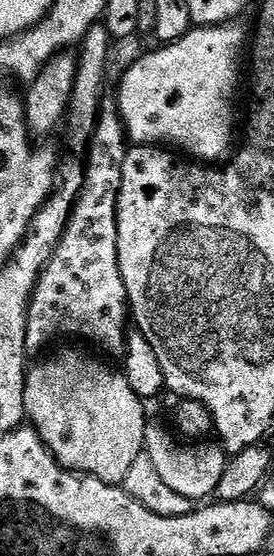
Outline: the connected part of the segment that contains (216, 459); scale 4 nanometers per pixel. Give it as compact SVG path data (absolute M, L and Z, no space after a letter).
M145 425L143 453L154 463L154 469L162 476L162 481L170 488L174 488L178 496L186 496L193 500L211 499L228 463L223 445L215 441L212 443L212 440L187 442L177 437L169 427L168 430L164 426Z

